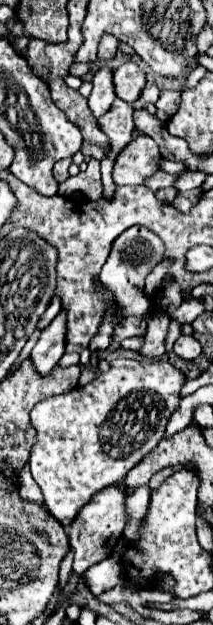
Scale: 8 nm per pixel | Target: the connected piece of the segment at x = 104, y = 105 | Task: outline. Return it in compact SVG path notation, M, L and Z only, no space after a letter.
M110 69L98 71L92 79L92 83L94 83L94 89L92 89L92 95L88 99L88 105L90 105L92 113L96 117L100 117L112 107L112 101L116 99L114 85L112 85L112 71Z

